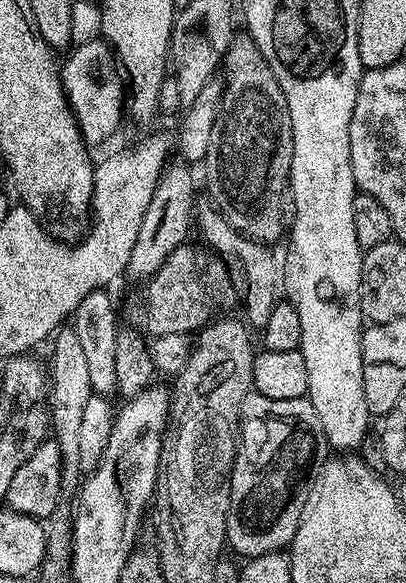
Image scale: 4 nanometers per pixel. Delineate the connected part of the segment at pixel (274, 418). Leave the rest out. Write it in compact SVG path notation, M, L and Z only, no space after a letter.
M258 393L248 395L243 403L239 451L231 474L231 508L227 518L230 550L232 547L242 557L283 551L297 533L305 501L328 455L321 417L317 417L310 399L277 401Z

